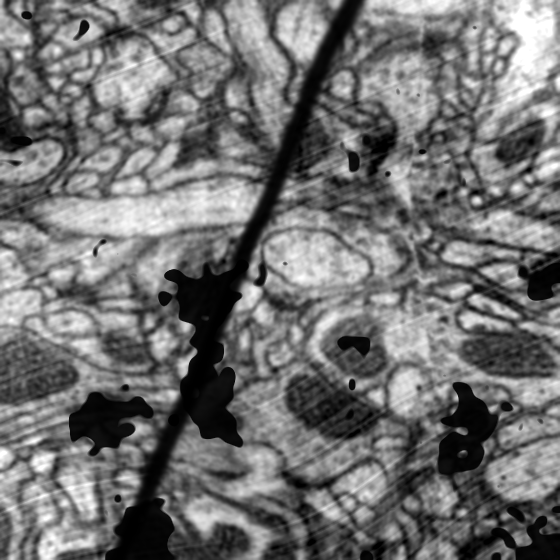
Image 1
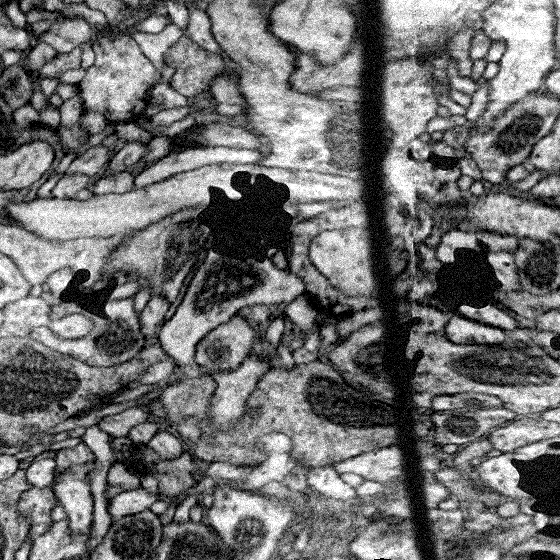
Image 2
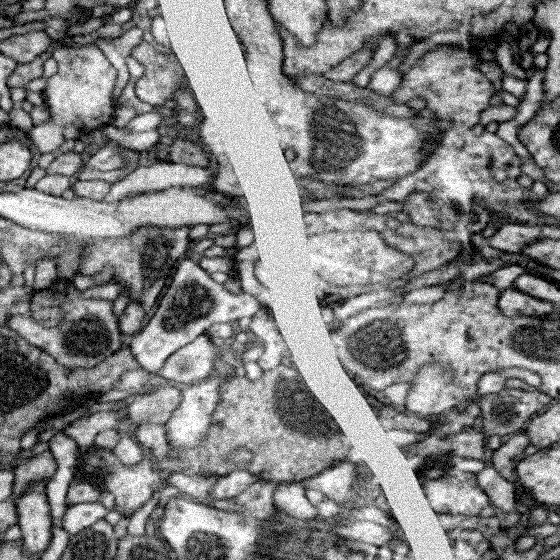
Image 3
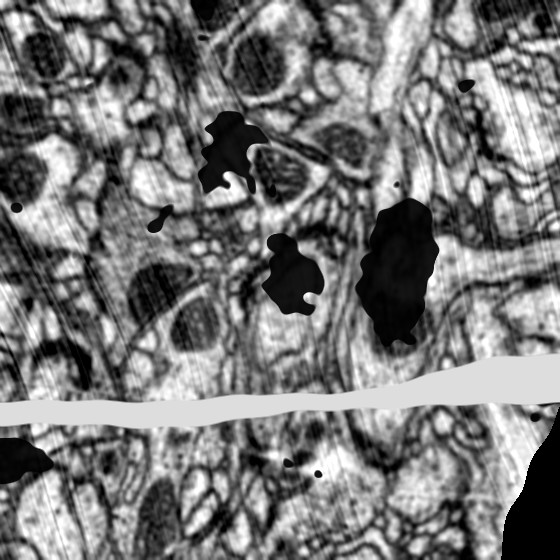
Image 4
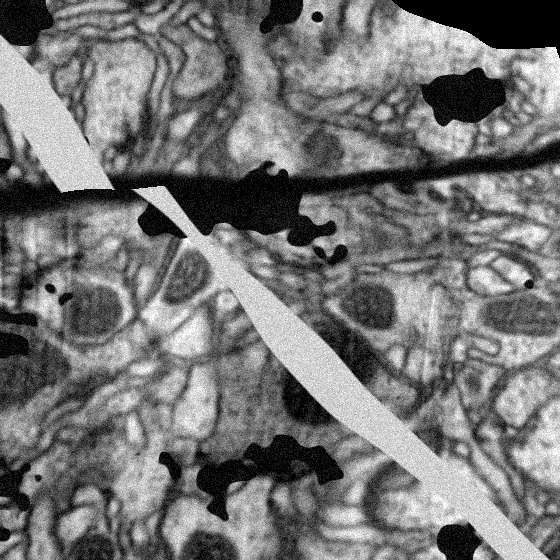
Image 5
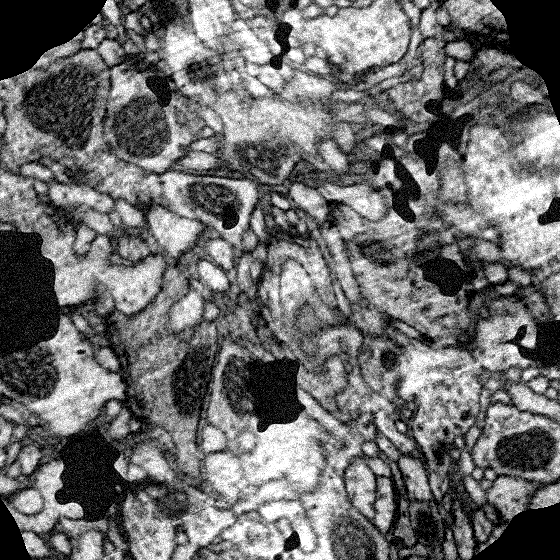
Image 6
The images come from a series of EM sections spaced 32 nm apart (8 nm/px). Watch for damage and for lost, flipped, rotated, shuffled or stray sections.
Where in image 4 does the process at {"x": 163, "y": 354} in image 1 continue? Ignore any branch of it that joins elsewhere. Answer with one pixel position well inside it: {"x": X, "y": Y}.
{"x": 279, "y": 119}

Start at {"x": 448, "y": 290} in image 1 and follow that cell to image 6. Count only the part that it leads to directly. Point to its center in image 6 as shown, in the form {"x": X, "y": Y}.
{"x": 377, "y": 467}

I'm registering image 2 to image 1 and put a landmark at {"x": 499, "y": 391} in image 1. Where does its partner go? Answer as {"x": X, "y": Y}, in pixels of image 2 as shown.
{"x": 490, "y": 399}

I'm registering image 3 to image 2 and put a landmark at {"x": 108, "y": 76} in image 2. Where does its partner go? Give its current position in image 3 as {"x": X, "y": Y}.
{"x": 73, "y": 82}

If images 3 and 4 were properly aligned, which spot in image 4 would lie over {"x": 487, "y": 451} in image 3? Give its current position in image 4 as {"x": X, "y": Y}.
{"x": 80, "y": 440}

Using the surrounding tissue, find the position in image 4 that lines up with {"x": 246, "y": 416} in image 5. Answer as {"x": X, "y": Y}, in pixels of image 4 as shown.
{"x": 142, "y": 234}

